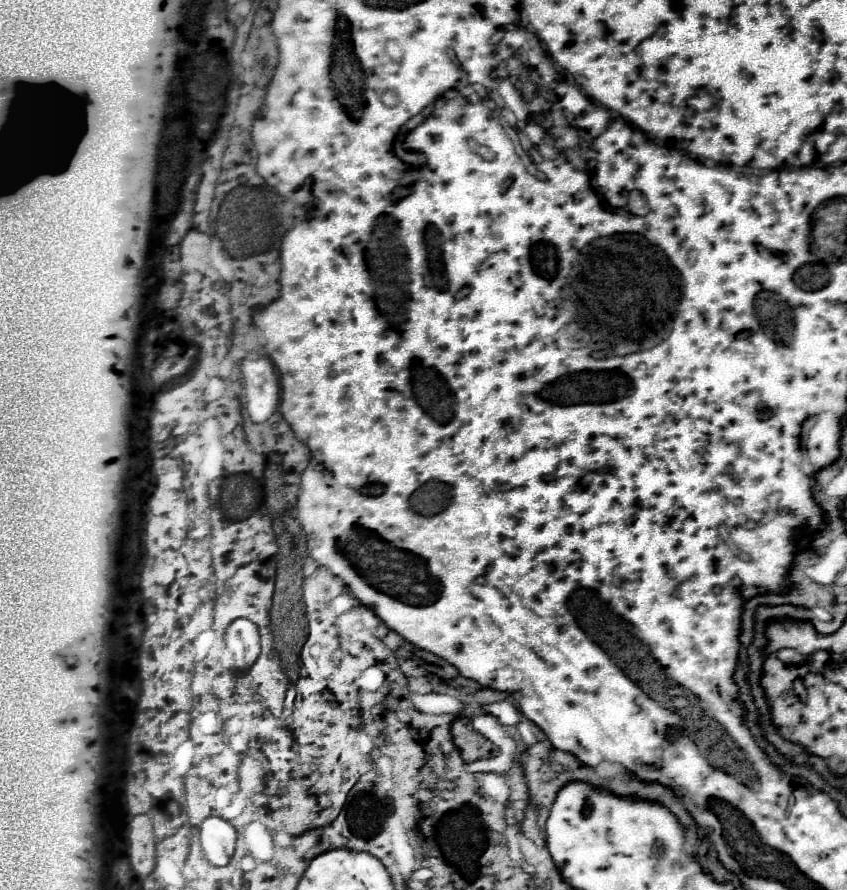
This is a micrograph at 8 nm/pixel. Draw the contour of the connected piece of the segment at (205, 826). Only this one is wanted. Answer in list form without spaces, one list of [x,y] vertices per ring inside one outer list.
[[[211,816],[201,824],[199,840],[201,840],[203,852],[211,864],[227,866],[233,852],[235,852],[237,830],[229,822],[225,822],[223,818]]]

